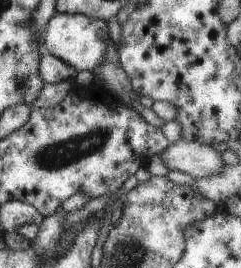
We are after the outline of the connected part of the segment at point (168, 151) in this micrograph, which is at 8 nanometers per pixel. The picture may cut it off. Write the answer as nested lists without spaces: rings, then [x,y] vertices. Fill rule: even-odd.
[[[182,138],[158,154],[169,170],[182,171],[196,179],[213,176],[225,165],[221,153],[212,146]]]

